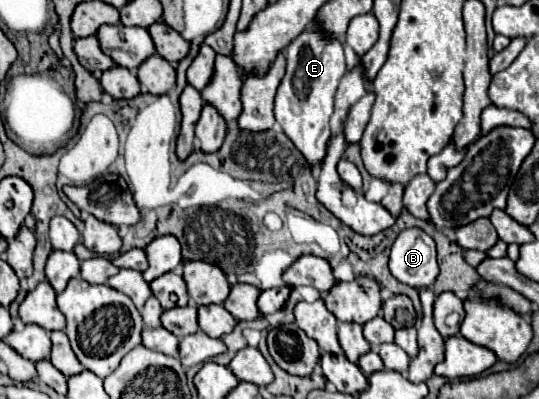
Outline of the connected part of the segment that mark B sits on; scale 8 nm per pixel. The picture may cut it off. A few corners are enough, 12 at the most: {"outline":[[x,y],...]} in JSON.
{"outline":[[402,229],[388,269],[414,289],[438,275],[434,239]]}

